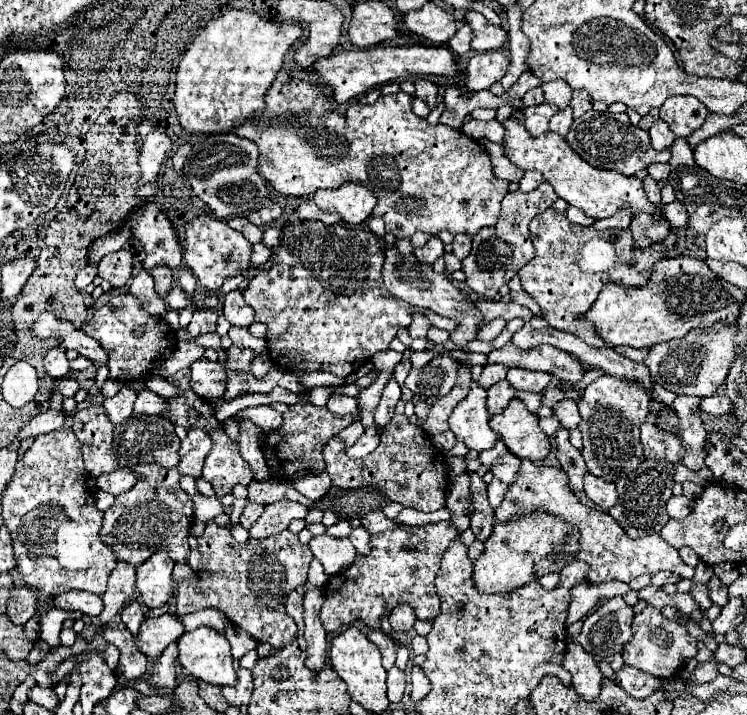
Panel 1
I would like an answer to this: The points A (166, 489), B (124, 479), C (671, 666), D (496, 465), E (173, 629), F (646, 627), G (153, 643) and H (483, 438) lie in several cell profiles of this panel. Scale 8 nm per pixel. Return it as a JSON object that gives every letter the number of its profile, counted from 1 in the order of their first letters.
{"A":1,"B":2,"C":3,"D":4,"E":5,"F":3,"G":5,"H":6}

